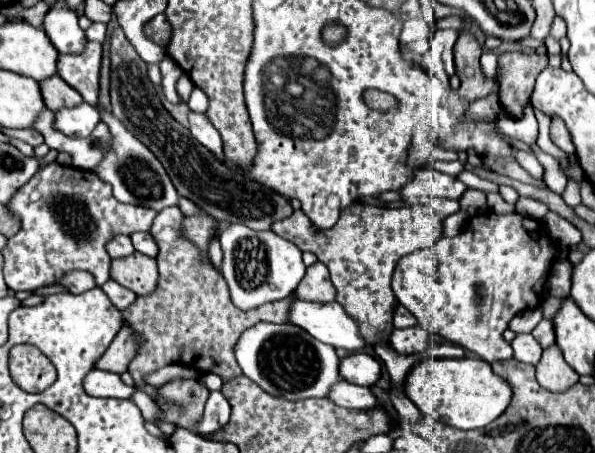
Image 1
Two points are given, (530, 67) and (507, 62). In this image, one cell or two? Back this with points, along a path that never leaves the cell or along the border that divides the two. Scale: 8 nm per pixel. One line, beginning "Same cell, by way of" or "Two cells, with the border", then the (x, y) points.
Same cell, by way of (517, 65)

